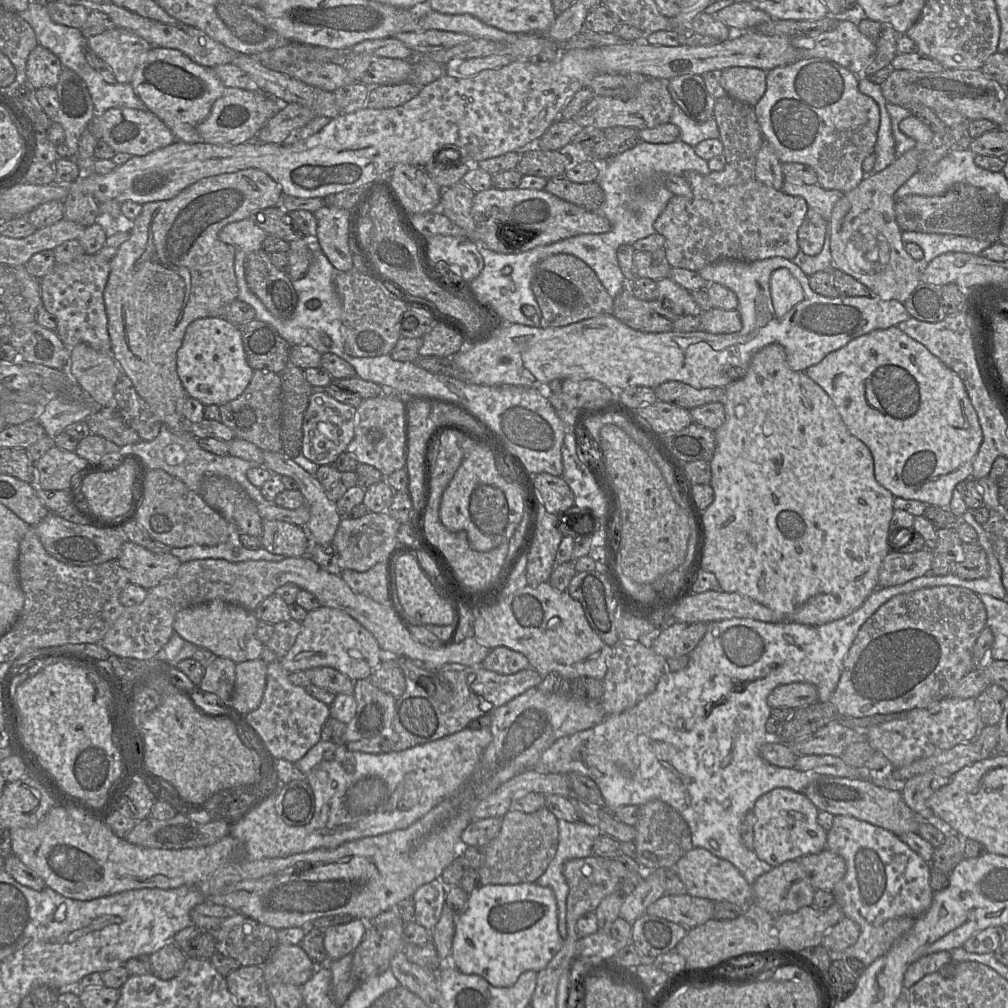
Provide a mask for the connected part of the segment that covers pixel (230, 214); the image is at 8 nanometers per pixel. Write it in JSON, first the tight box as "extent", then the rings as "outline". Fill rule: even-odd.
{"extent":[104,168,282,433],"outline":[[[249,168],[202,178],[169,200],[142,205],[138,217],[129,224],[130,237],[120,245],[110,261],[110,273],[104,289],[108,333],[112,356],[121,372],[132,381],[137,393],[147,403],[162,425],[173,433],[188,430],[183,407],[189,397],[177,373],[177,351],[187,327],[196,319],[223,317],[226,307],[238,299],[234,269],[236,248],[219,239],[219,232],[232,222],[247,219],[252,213],[278,206],[282,187],[264,171]]]}

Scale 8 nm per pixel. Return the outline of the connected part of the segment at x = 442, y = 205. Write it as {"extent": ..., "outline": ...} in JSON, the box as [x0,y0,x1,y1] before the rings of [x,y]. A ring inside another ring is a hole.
{"extent":[438,181,476,241],"outline":[[[463,181],[442,191],[438,210],[462,228],[466,237],[475,241],[476,224],[471,214],[475,192]]]}

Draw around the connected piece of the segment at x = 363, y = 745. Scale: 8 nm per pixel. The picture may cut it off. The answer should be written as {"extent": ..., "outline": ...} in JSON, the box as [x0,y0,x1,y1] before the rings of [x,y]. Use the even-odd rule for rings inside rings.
{"extent":[347,657,542,754],"outline":[[[396,657],[397,663],[404,672],[406,688],[396,699],[395,715],[389,728],[379,735],[347,743],[347,749],[370,754],[384,754],[401,751],[413,746],[435,741],[447,735],[454,734],[468,727],[469,723],[485,714],[492,714],[497,708],[507,704],[515,697],[530,688],[537,687],[542,677],[533,668],[529,667],[510,675],[502,675],[486,670],[482,665],[462,666],[459,664],[443,665],[441,668],[425,669],[425,665],[406,657]],[[426,679],[434,684],[434,690],[426,690],[420,680]]]}

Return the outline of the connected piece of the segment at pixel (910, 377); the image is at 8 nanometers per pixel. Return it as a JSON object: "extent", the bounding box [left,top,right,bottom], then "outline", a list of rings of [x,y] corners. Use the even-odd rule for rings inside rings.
{"extent":[804,326,983,509],"outline":[[[897,326],[874,330],[854,338],[845,346],[827,354],[819,363],[808,367],[804,372],[831,398],[848,432],[862,441],[869,448],[873,457],[874,476],[880,485],[889,490],[894,497],[908,500],[919,500],[927,505],[949,509],[955,486],[961,481],[970,479],[972,476],[973,461],[983,438],[977,413],[971,403],[964,384],[957,373],[947,367],[923,344],[906,335]]]}

